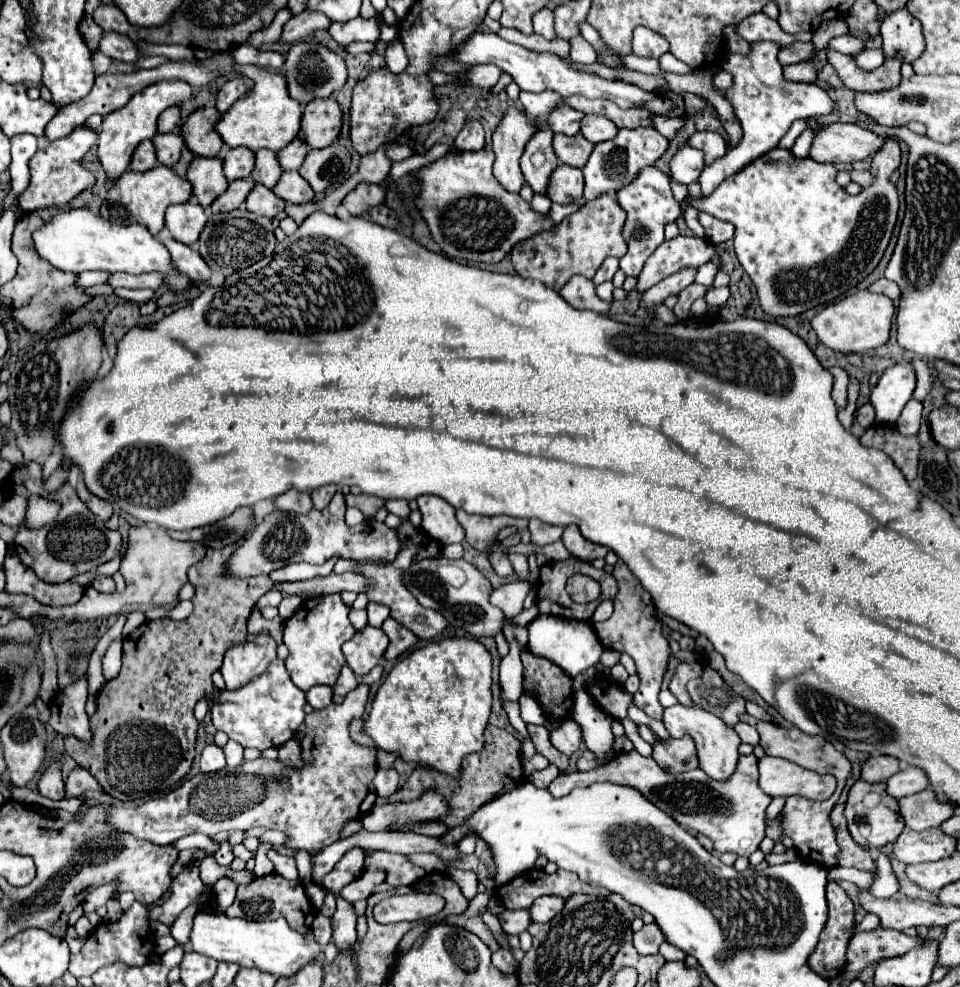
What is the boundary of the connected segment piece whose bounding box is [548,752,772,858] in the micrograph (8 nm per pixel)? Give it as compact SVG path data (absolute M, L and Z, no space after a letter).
M638 752L617 754L608 766L594 768L590 772L560 772L558 778L554 778L548 784L548 792L552 796L566 796L576 786L590 786L594 782L604 780L634 786L652 804L656 804L660 810L672 816L680 826L708 836L714 842L714 850L736 852L744 858L758 850L762 838L766 836L766 808L772 802L772 798L764 794L758 786L758 758L754 754L740 756L736 772L726 782L714 782L712 778L706 778L706 774L700 768L682 774L670 774L664 768L660 768L652 756L646 758Z

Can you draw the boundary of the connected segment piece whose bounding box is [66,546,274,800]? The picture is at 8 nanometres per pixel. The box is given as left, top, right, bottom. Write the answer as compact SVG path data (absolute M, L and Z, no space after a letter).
M226 546L222 550L212 550L208 552L200 562L196 562L194 566L190 566L188 570L188 582L196 588L196 596L192 598L192 604L194 604L194 610L188 618L184 620L170 620L170 618L160 618L160 620L146 620L140 628L136 628L126 640L124 640L124 656L122 656L122 672L104 684L104 688L98 692L98 706L96 706L96 714L90 718L90 730L94 734L94 744L92 746L78 746L78 742L74 742L74 738L66 740L66 752L82 766L86 768L100 784L102 788L106 790L106 794L110 794L112 798L116 800L136 800L136 798L146 798L150 794L158 794L158 792L166 792L170 788L174 788L176 784L180 784L186 774L190 772L190 766L192 766L192 760L194 760L194 746L196 746L196 732L198 732L198 720L194 718L194 706L198 700L202 698L210 698L212 696L212 690L214 690L214 684L212 684L212 672L216 672L220 666L222 666L222 660L224 660L224 654L230 646L236 646L236 644L244 644L246 642L246 622L248 622L248 616L252 612L252 608L256 606L258 598L262 594L266 594L268 590L274 588L274 582L268 578L268 576L254 576L254 578L230 578L226 576L224 572L224 564L226 564L226 558L230 556L230 552L234 552L234 546Z

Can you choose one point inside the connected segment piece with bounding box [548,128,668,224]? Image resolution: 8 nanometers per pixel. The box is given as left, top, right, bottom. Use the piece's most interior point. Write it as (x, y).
(613, 164)

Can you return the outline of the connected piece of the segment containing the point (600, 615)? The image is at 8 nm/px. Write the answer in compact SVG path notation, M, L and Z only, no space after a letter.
M613 600L602 601L593 614L592 622L601 622L607 620L614 610Z

